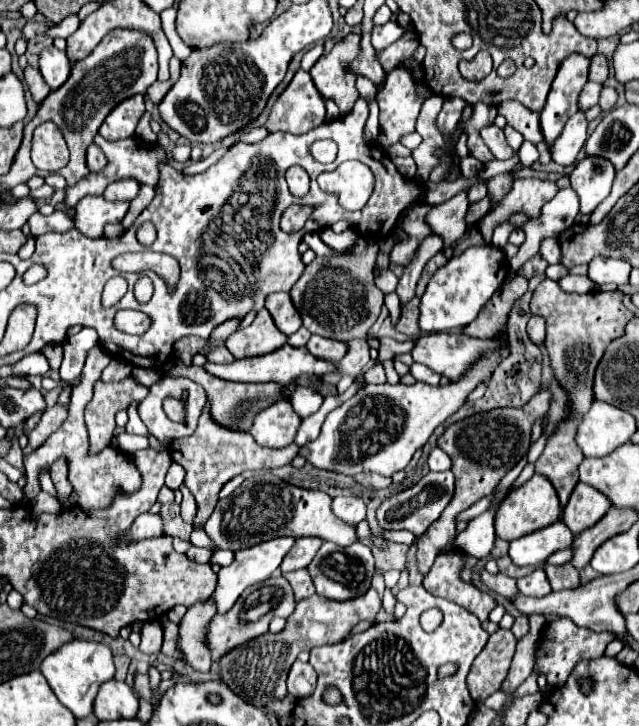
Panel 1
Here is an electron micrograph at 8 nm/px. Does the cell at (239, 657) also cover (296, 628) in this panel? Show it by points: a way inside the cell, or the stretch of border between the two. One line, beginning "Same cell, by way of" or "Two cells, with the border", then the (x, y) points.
Same cell, by way of (243, 655), (272, 638)

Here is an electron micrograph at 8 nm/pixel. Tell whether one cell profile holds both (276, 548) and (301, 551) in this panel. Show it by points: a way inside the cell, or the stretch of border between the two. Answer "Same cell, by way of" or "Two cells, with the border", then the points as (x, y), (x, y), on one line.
Two cells, with the border (279, 571), (281, 563), (285, 558), (285, 555), (287, 555), (287, 553), (291, 550), (291, 547), (295, 544), (296, 540)

